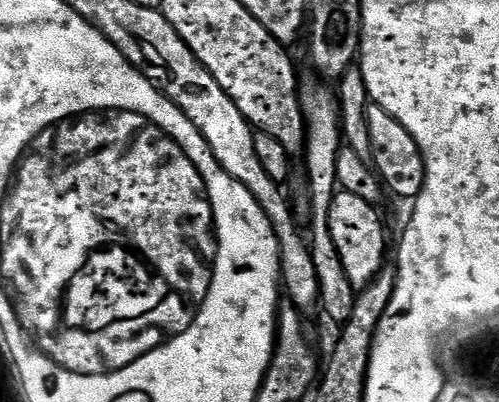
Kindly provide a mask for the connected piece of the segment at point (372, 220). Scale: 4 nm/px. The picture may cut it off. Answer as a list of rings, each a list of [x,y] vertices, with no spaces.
[[[343,191],[335,195],[330,207],[332,242],[336,242],[336,250],[340,250],[340,262],[344,262],[344,274],[348,274],[348,282],[352,282],[355,290],[363,290],[373,284],[387,263],[386,232],[382,229],[378,210],[375,205],[364,202],[364,198],[356,198],[356,194]]]

